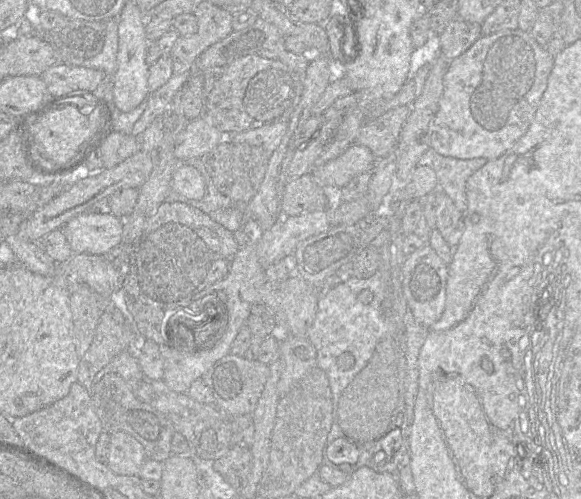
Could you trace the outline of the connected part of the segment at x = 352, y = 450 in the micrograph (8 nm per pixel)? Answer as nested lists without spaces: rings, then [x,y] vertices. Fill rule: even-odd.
[[[380,269],[368,278],[353,275],[326,294],[320,295],[316,317],[308,331],[308,339],[317,352],[317,366],[327,374],[333,396],[333,423],[323,456],[336,465],[348,463],[358,469],[368,467],[377,473],[387,473],[384,466],[391,458],[400,453],[401,449],[404,458],[409,450],[419,389],[418,356],[430,330],[430,327],[425,327],[415,320],[408,306],[404,316],[405,326],[399,327],[395,322],[391,322],[382,310],[382,302],[389,292],[390,275],[385,279]],[[365,289],[373,293],[373,300],[369,304],[358,300],[358,295]],[[344,352],[351,353],[355,358],[354,366],[348,370],[342,370],[338,366],[338,357]]]

